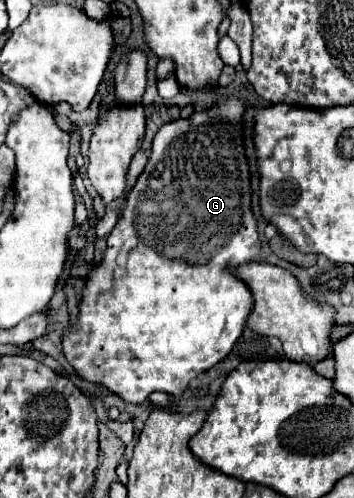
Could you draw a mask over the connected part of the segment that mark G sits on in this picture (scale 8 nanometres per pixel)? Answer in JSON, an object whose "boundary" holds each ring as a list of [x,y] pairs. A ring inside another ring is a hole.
{"boundary":[[[226,97],[216,109],[204,111],[204,113],[194,113],[188,119],[176,119],[172,123],[166,123],[160,127],[160,131],[154,137],[154,145],[148,157],[148,163],[138,177],[134,189],[128,195],[128,203],[122,211],[122,217],[118,219],[116,227],[106,239],[106,249],[102,253],[102,259],[96,263],[96,267],[90,271],[82,297],[78,301],[78,319],[68,321],[66,329],[62,331],[62,353],[66,361],[76,369],[76,373],[94,385],[102,385],[126,403],[142,403],[148,399],[152,391],[162,391],[174,397],[180,397],[188,383],[198,377],[202,371],[208,371],[216,363],[220,363],[238,337],[242,335],[246,327],[246,315],[250,313],[252,307],[252,295],[250,289],[236,279],[230,273],[228,263],[234,263],[236,267],[254,261],[260,253],[258,247],[258,231],[256,231],[256,219],[252,215],[250,207],[250,175],[248,175],[248,161],[244,155],[244,145],[242,145],[242,113],[244,113],[244,103],[236,97]]]}

